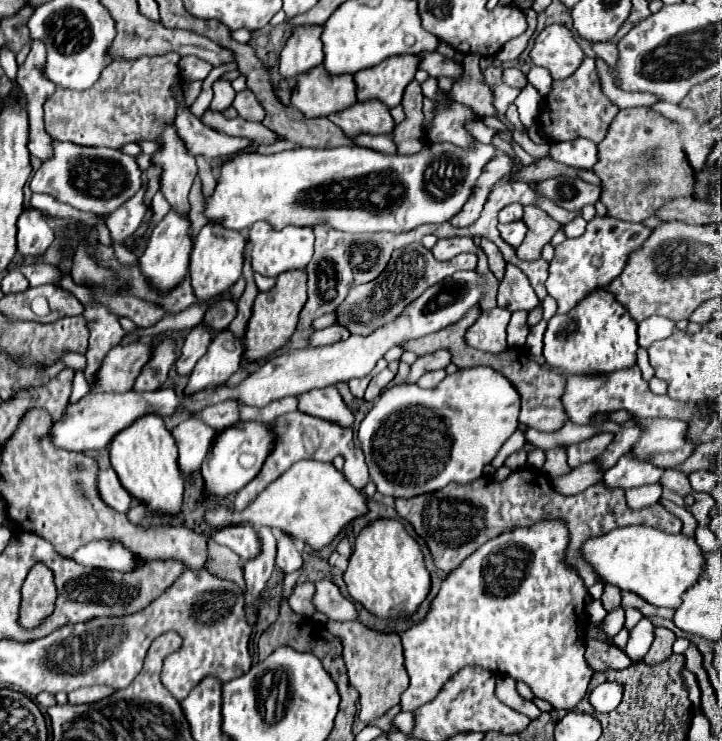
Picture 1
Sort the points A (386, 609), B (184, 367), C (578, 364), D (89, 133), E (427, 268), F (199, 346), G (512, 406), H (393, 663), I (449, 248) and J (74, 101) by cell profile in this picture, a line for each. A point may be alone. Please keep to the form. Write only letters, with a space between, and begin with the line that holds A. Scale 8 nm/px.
A
B F
C
D J
E
G
H
I

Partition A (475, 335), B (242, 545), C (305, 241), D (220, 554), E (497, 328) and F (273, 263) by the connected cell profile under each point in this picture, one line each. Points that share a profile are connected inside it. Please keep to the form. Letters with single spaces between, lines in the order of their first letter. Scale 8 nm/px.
A E
B
C F
D

